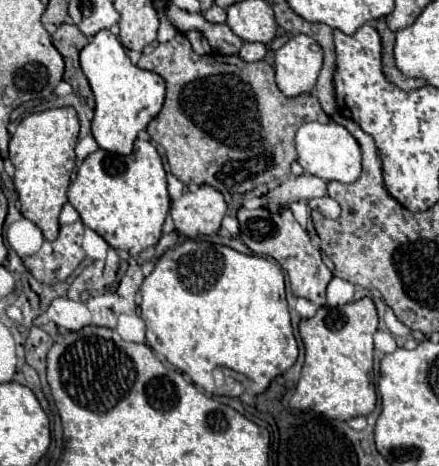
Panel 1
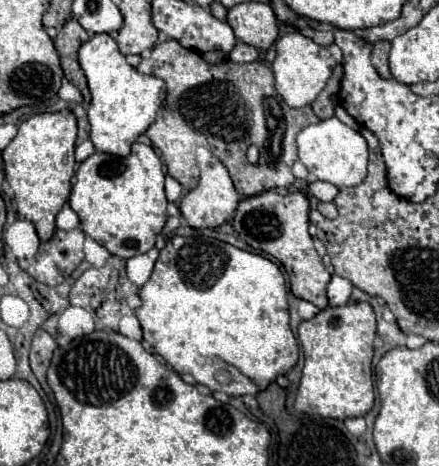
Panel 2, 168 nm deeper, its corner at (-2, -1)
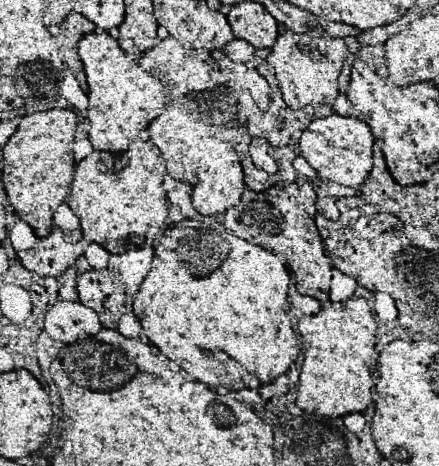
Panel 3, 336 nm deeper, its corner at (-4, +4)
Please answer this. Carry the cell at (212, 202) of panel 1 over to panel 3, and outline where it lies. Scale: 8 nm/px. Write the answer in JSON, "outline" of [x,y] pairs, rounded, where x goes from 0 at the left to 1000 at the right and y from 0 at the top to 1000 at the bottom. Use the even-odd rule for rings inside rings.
{"outline":[[[465,296],[451,313],[433,322],[433,339],[451,352],[451,395],[437,416],[437,442],[456,459],[510,459],[519,446],[528,446],[542,425],[556,412],[556,365],[547,352],[547,330],[506,300],[492,296]]]}

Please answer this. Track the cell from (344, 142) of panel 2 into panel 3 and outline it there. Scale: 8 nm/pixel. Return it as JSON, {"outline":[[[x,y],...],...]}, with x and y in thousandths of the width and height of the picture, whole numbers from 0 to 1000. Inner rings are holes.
{"outline":[[[756,240],[747,253],[720,253],[702,266],[683,296],[688,339],[733,382],[774,399],[825,399],[847,365],[852,288],[829,258]]]}

